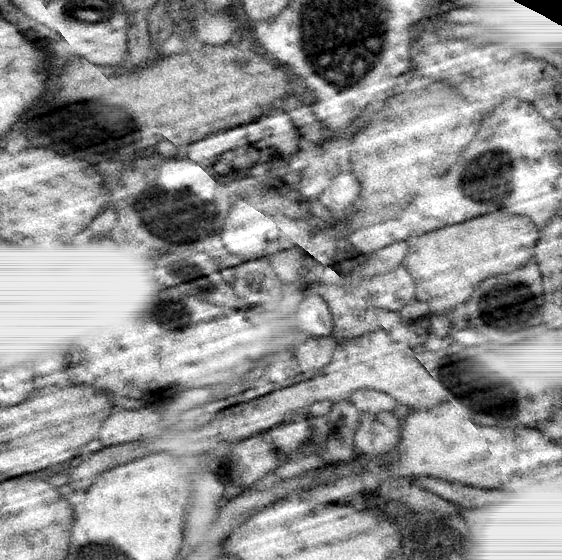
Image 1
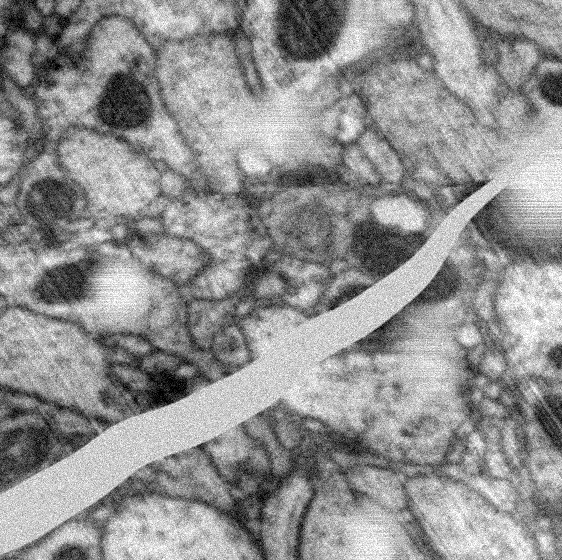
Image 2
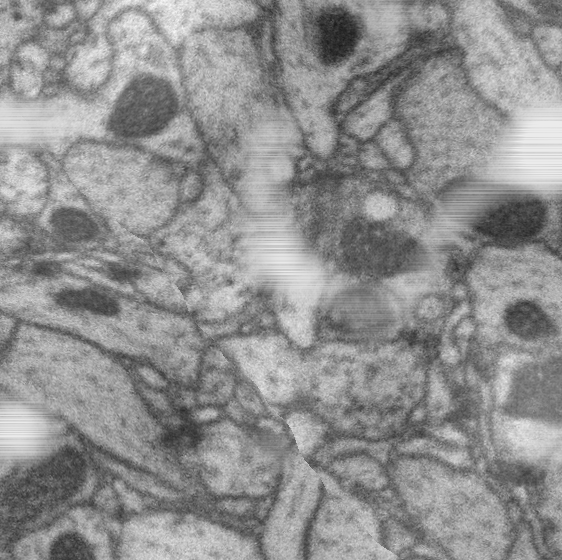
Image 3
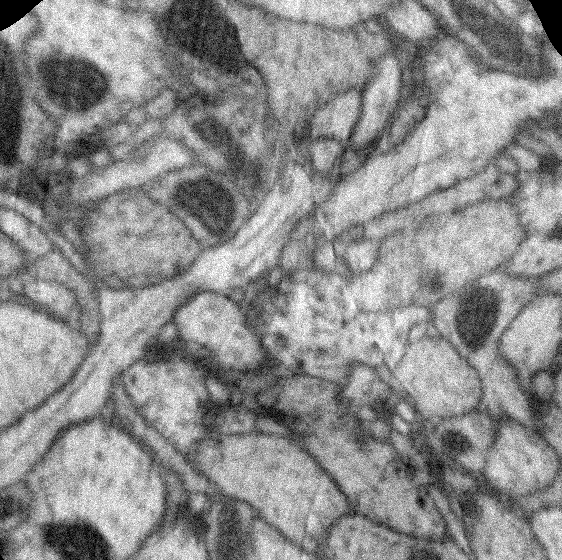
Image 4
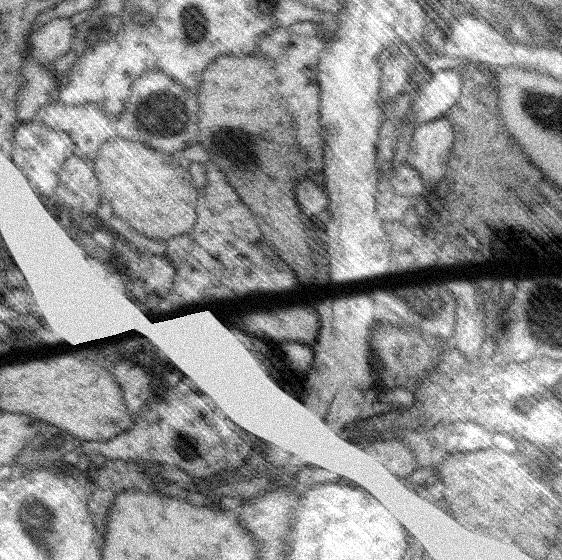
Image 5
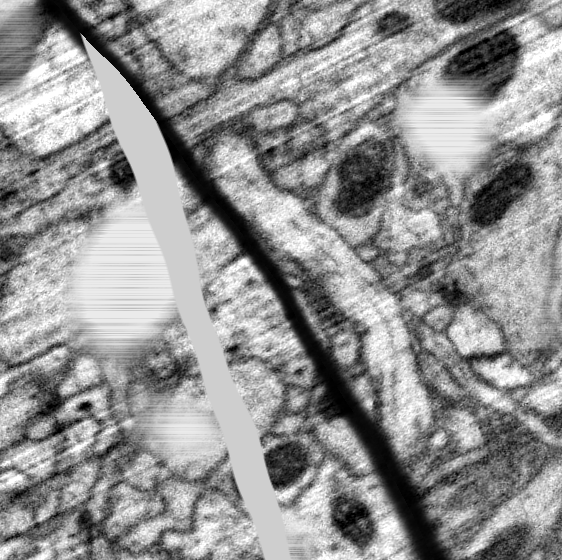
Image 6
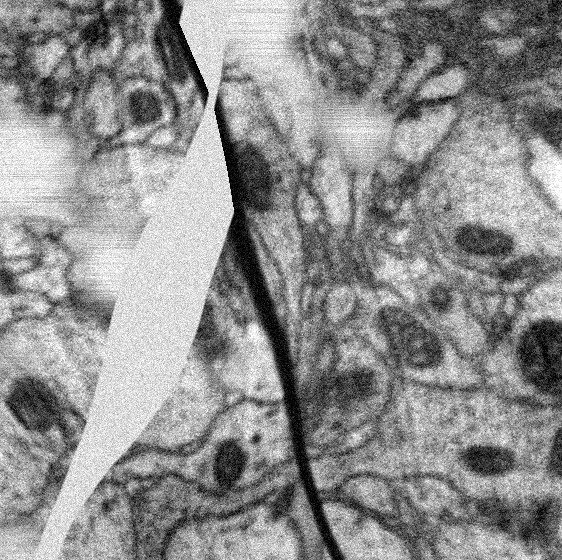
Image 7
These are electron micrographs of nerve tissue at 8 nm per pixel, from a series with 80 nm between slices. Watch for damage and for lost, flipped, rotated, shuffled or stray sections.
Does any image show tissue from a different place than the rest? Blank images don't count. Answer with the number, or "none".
none

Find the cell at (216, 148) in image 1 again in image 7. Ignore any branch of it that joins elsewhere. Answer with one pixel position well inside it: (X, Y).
(427, 125)

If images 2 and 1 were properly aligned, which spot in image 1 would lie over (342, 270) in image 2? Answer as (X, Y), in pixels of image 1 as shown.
(211, 254)

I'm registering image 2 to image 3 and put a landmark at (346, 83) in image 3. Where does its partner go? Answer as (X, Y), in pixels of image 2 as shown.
(329, 71)

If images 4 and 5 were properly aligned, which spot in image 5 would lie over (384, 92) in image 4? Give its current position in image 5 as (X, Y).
(423, 98)

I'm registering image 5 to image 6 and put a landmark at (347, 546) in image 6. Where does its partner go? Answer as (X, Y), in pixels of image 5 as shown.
(174, 10)

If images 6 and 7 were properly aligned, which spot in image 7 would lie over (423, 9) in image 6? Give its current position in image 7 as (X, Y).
(534, 457)

